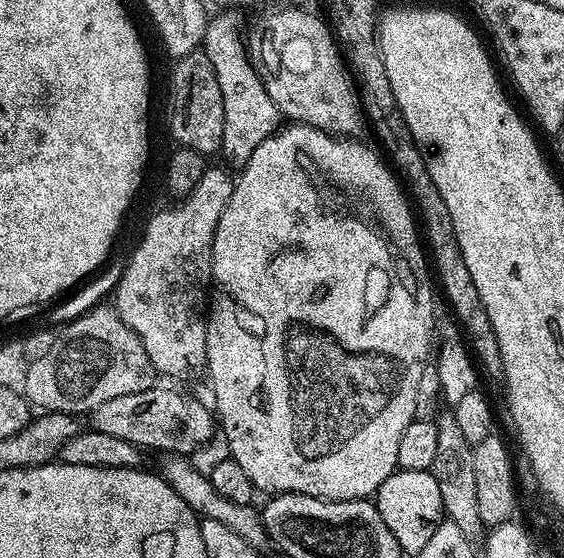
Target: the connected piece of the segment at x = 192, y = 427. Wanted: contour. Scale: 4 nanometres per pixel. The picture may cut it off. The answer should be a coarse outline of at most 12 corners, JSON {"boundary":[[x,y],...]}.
{"boundary":[[159,386],[110,398],[91,431],[184,457],[213,442],[209,405]]}

